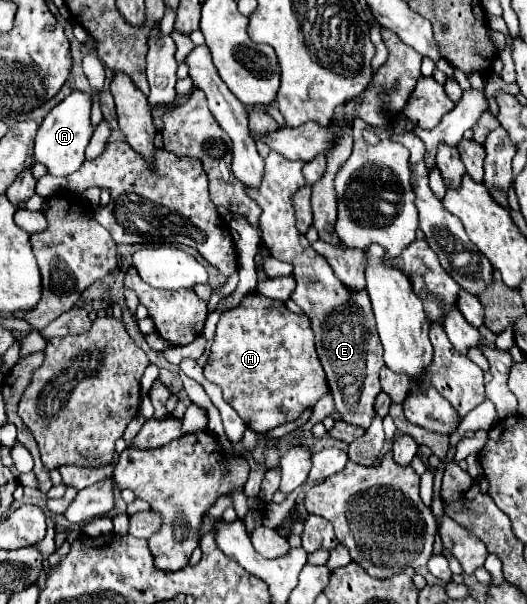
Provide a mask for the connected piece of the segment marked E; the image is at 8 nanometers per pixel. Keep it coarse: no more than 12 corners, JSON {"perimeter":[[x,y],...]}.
{"perimeter":[[271,151],[259,227],[293,265],[291,299],[343,421],[367,429],[385,367],[365,289],[295,229],[303,161]]}

